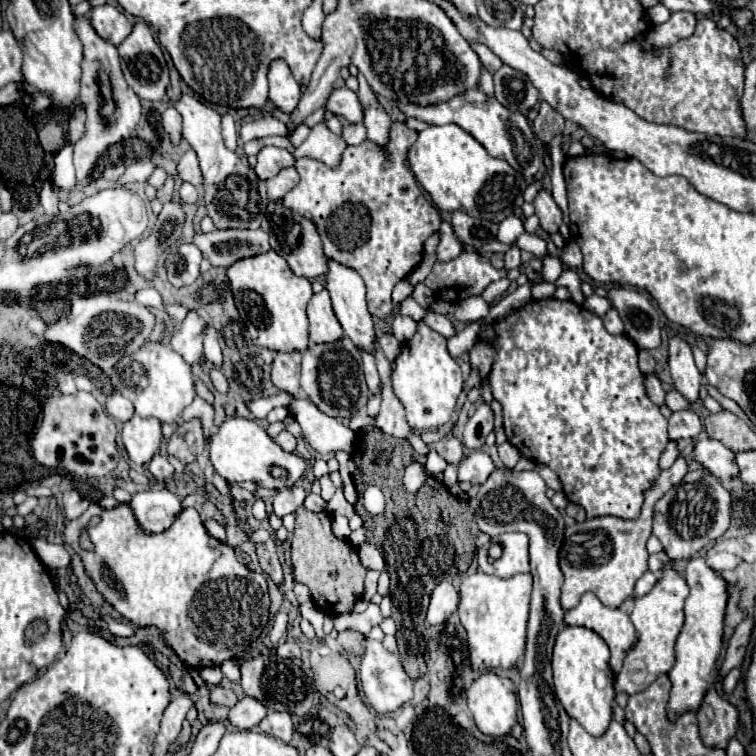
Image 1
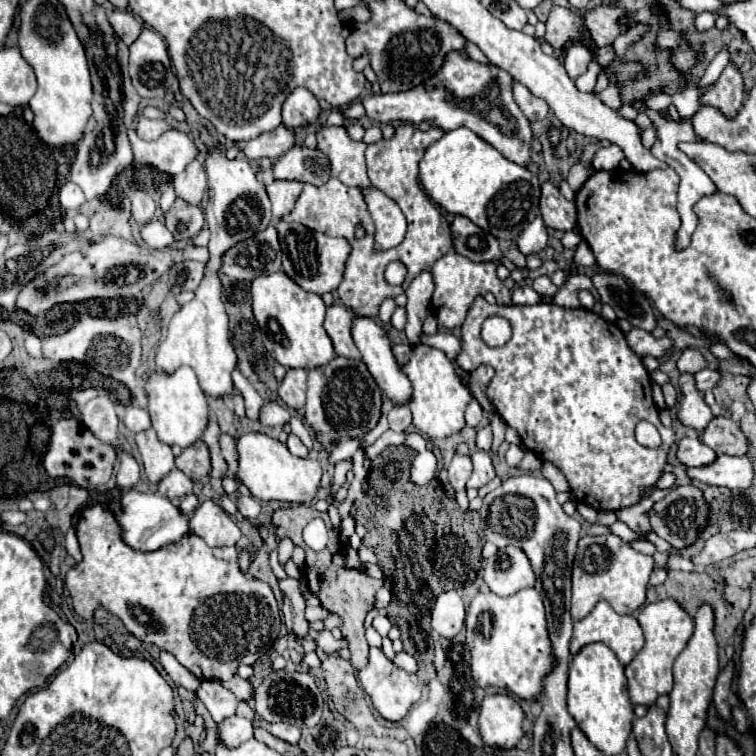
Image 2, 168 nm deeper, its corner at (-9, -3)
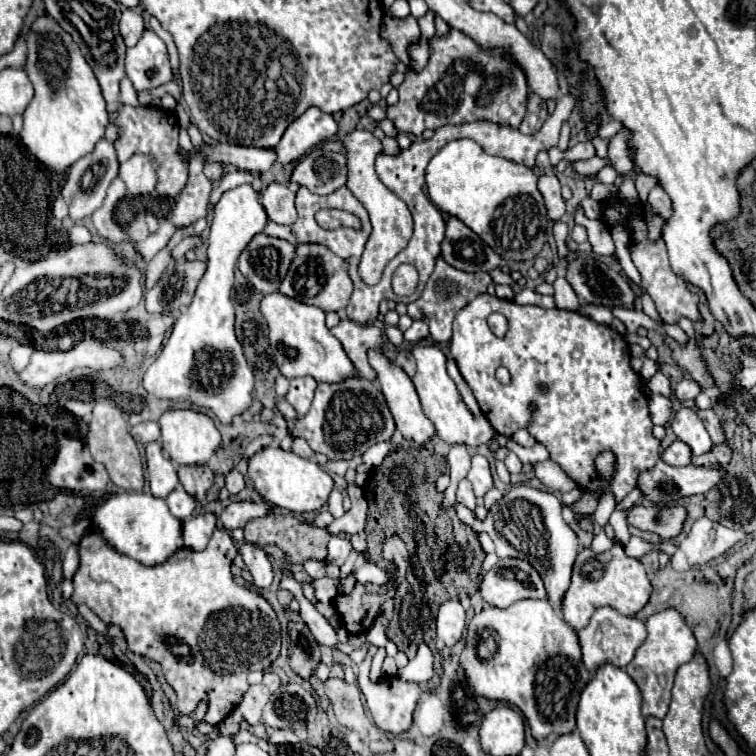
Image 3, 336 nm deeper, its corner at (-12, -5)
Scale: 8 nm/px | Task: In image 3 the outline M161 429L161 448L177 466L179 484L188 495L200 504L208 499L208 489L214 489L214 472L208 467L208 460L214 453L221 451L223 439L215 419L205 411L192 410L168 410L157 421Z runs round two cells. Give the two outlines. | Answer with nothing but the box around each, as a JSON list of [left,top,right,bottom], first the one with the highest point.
[[157,410,223,466],[177,466,214,504]]

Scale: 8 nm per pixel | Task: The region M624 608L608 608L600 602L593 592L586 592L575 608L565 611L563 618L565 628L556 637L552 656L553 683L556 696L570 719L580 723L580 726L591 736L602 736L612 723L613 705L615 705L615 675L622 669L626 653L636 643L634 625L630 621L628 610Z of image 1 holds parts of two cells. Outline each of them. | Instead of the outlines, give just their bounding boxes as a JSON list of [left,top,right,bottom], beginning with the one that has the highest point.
[[563,592,636,675],[552,626,615,736]]

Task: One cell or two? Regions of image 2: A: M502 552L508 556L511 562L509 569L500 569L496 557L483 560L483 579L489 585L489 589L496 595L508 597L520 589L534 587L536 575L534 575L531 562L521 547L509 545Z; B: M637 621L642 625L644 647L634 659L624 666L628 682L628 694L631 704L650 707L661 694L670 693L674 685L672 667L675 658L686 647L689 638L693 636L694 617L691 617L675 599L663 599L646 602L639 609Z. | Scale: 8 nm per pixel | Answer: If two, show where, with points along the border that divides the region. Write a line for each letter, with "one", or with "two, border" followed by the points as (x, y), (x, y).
A: one
B: one

